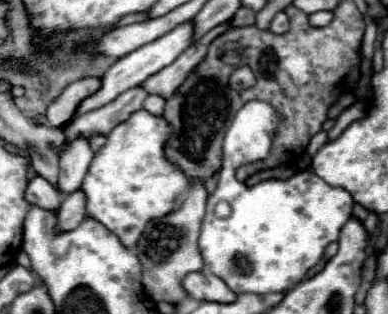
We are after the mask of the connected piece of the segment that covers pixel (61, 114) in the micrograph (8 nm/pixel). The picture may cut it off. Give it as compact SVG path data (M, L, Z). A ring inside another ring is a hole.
M84 77L64 87L64 91L50 103L46 111L48 123L52 127L62 127L64 121L68 121L68 113L72 113L72 105L76 105L80 97L88 97L92 89L100 89L100 81L96 77Z

